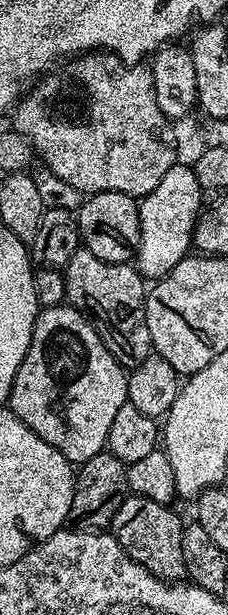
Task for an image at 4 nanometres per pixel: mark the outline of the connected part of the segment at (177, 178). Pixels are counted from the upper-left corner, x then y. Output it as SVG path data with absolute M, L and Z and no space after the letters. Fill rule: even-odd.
M177 164L161 176L161 184L139 202L141 236L137 251L137 269L144 279L158 280L166 276L182 258L188 257L193 246L195 224L204 209L205 192L199 186L190 165ZM188 249L188 250L187 250ZM139 258L139 262L138 262Z

